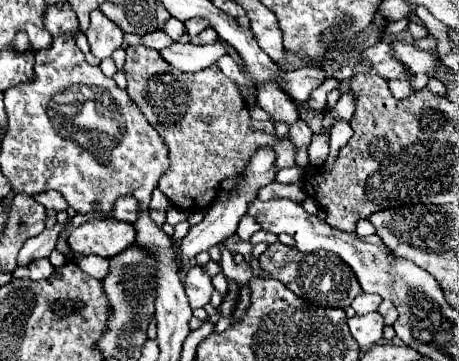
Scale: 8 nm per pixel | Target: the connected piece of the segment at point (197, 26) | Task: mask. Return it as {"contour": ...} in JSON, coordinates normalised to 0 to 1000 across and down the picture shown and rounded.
{"contour":[[[423,50],[423,55],[405,55],[401,66],[405,66],[405,78],[410,78],[410,94],[414,94],[414,100],[427,100],[431,89],[440,89],[440,83],[458,78],[453,55],[444,55],[444,50]]]}

